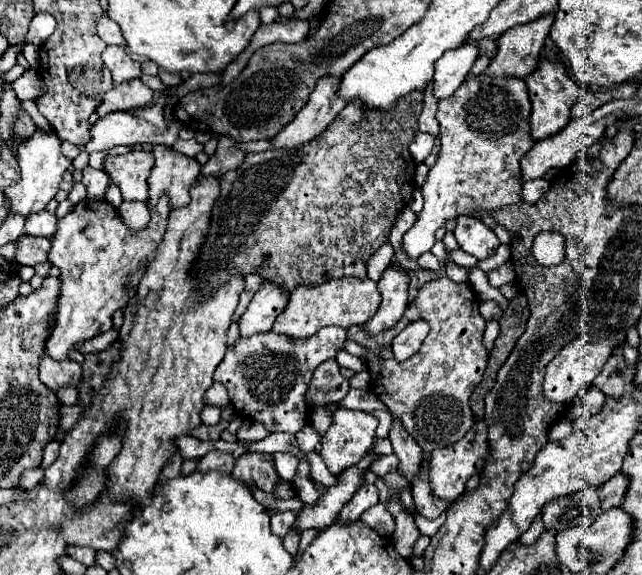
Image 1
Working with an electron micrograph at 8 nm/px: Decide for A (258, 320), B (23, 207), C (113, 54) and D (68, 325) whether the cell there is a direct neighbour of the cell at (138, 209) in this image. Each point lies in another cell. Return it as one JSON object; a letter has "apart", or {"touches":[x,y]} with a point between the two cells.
{"A":"apart","B":"apart","C":"apart","D":{"touches":[131,228]}}

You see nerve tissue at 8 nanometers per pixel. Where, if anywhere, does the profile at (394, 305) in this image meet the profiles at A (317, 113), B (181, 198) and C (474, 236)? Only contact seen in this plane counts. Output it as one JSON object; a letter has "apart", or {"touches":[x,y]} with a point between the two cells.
{"A":"apart","B":"apart","C":"apart"}

